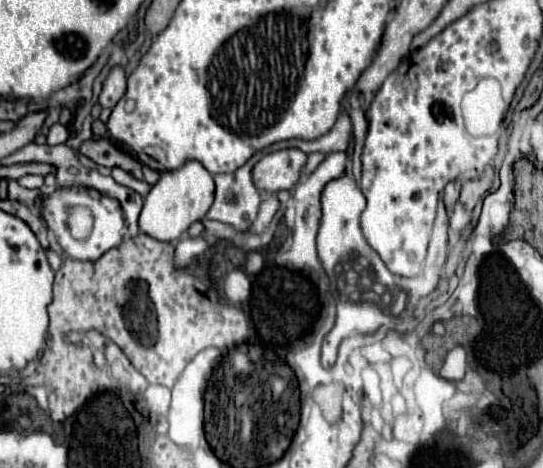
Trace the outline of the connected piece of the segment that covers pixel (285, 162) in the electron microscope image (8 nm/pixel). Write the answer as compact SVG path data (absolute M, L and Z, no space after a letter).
M282 149L264 155L254 167L254 185L258 191L278 193L292 189L300 177L300 171L306 165L306 153L300 149Z

